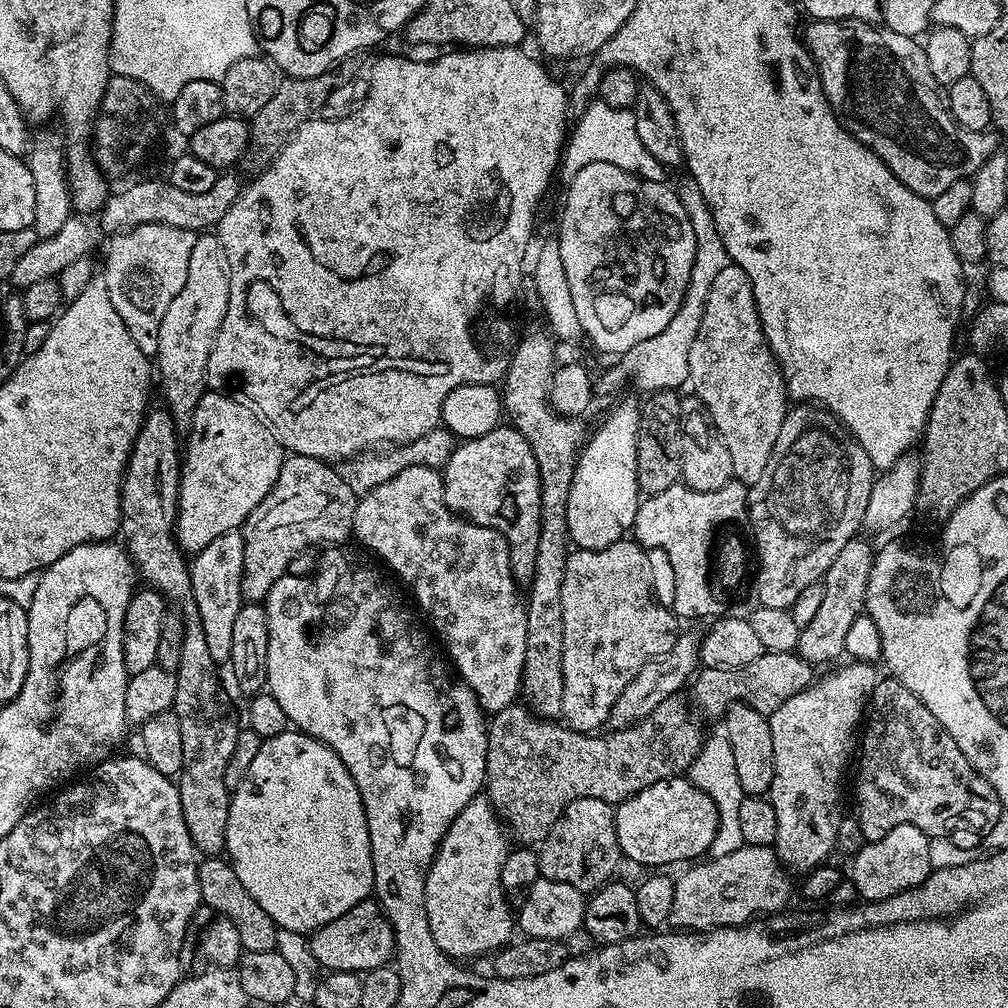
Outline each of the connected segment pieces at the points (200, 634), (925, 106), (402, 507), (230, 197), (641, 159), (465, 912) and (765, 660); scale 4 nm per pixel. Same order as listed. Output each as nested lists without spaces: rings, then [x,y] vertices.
[[[153,407],[145,415],[142,426],[138,430],[138,438],[132,447],[128,465],[124,468],[124,481],[120,484],[120,530],[123,547],[135,571],[144,579],[149,588],[156,589],[169,605],[175,606],[184,623],[182,638],[182,658],[178,658],[176,667],[176,689],[172,708],[178,723],[182,726],[182,770],[178,777],[180,801],[182,802],[182,818],[186,818],[186,830],[190,830],[192,844],[197,853],[208,858],[216,858],[225,851],[226,822],[228,821],[228,801],[230,789],[226,786],[226,762],[230,762],[230,754],[234,754],[234,742],[238,742],[241,725],[236,725],[236,708],[216,673],[218,662],[210,658],[210,650],[206,647],[206,634],[202,630],[202,618],[198,618],[198,606],[192,597],[192,573],[186,553],[176,540],[176,514],[180,510],[180,465],[182,463],[181,437],[176,437],[178,425],[176,419],[169,414],[167,407]]]
[[[812,20],[809,25],[808,29],[803,29],[802,39],[808,45],[808,52],[816,63],[816,69],[822,82],[822,90],[826,94],[829,106],[832,107],[833,112],[839,115],[844,127],[851,132],[852,136],[858,138],[858,142],[871,148],[874,154],[878,154],[878,158],[882,158],[882,162],[886,162],[886,166],[894,174],[894,178],[898,178],[898,182],[910,186],[910,190],[914,190],[914,194],[923,196],[925,200],[931,202],[935,196],[942,194],[942,190],[947,190],[954,182],[966,180],[973,176],[978,170],[978,166],[982,166],[982,162],[986,162],[986,158],[990,158],[998,151],[995,131],[966,130],[966,126],[959,124],[949,112],[945,93],[942,91],[941,84],[934,78],[934,74],[930,74],[930,62],[926,62],[924,46],[919,39],[906,34],[898,34],[889,28],[862,20]]]
[[[412,464],[409,468],[403,468],[401,472],[392,476],[390,482],[382,482],[378,486],[374,486],[374,490],[363,493],[356,502],[354,522],[352,523],[352,536],[355,537],[355,539],[360,539],[361,542],[381,560],[379,563],[383,565],[405,589],[408,587],[409,590],[412,591],[413,597],[411,596],[411,599],[414,601],[415,607],[419,609],[421,613],[424,611],[425,614],[428,615],[429,622],[427,621],[427,623],[430,625],[431,631],[438,637],[447,659],[454,665],[459,679],[468,684],[470,690],[474,690],[480,707],[484,709],[485,713],[495,714],[502,711],[506,706],[517,703],[524,682],[526,634],[528,633],[526,630],[526,614],[528,610],[521,593],[520,596],[516,593],[518,581],[512,574],[512,559],[510,558],[510,550],[508,549],[508,539],[506,539],[497,528],[490,528],[486,524],[477,524],[449,510],[446,506],[446,498],[444,497],[444,477],[435,467],[427,464]]]
[[[236,174],[217,175],[214,187],[203,194],[186,194],[178,190],[178,186],[168,183],[167,179],[140,180],[121,192],[113,191],[109,195],[98,219],[108,234],[127,232],[129,228],[136,228],[139,224],[165,224],[178,226],[182,230],[200,234],[205,230],[212,230],[219,225],[221,218],[234,206],[242,191],[242,183]]]
[[[596,98],[579,116],[580,121],[577,124],[575,121],[562,153],[562,172],[565,172],[565,177],[571,178],[578,174],[578,170],[590,166],[590,162],[610,162],[610,166],[618,166],[641,176],[643,180],[665,183],[665,166],[658,162],[658,158],[654,158],[654,154],[650,154],[650,150],[646,150],[646,146],[642,146],[642,138],[638,138],[638,130],[629,109],[615,108],[603,98]]]
[[[481,794],[475,796],[475,798],[464,807],[462,814],[458,814],[458,818],[454,818],[450,830],[446,830],[442,842],[436,847],[436,857],[432,859],[432,865],[426,870],[424,885],[426,886],[426,918],[430,918],[430,934],[434,934],[434,942],[438,942],[438,946],[447,956],[464,958],[460,956],[486,955],[485,957],[487,957],[489,954],[495,953],[497,950],[505,947],[505,945],[513,939],[512,928],[514,932],[514,912],[504,896],[502,882],[500,881],[502,878],[502,862],[506,862],[506,854],[509,851],[510,840],[506,835],[505,825],[502,823],[500,817],[496,815],[495,810],[492,809],[492,803],[488,801],[487,795]]]
[[[766,650],[758,658],[754,658],[754,662],[750,662],[750,666],[742,666],[738,670],[704,668],[691,681],[692,696],[690,695],[690,700],[697,713],[705,712],[708,716],[723,717],[734,701],[743,697],[740,695],[743,694],[744,687],[748,684],[748,676],[752,676],[752,681],[748,684],[747,703],[763,716],[769,717],[774,710],[778,710],[778,706],[782,706],[782,702],[786,702],[786,698],[794,698],[794,694],[810,687],[814,679],[812,672],[814,672],[813,665],[807,664],[796,652],[769,652]]]

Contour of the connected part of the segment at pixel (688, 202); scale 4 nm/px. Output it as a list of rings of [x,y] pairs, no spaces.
[[[687,174],[681,176],[680,185],[675,185],[674,191],[694,230],[694,266],[690,266],[690,282],[682,298],[682,306],[678,306],[678,314],[670,318],[670,326],[666,326],[666,330],[654,334],[654,338],[646,338],[646,342],[638,342],[638,346],[623,352],[617,364],[610,365],[601,376],[595,377],[594,392],[597,397],[618,391],[627,380],[634,380],[644,394],[661,392],[663,388],[680,390],[683,384],[685,387],[689,383],[690,346],[694,346],[698,326],[702,326],[702,314],[706,314],[706,294],[710,294],[710,285],[716,275],[726,270],[730,261],[726,246],[722,246],[722,234],[718,234],[718,226],[714,226],[714,214],[706,198],[702,198],[702,190],[698,190],[698,182],[694,182]]]

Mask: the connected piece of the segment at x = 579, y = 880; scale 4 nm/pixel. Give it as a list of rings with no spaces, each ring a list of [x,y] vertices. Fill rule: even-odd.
[[[578,798],[570,802],[570,806],[562,810],[558,822],[554,822],[550,834],[546,834],[546,838],[538,846],[538,851],[540,853],[540,875],[543,879],[566,882],[585,894],[602,887],[615,877],[612,875],[615,874],[616,867],[622,864],[622,853],[616,833],[616,808],[602,802],[602,798]]]

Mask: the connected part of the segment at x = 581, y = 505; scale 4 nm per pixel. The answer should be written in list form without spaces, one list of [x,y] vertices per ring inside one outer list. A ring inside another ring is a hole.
[[[620,400],[580,449],[574,482],[570,484],[570,498],[566,500],[568,539],[576,548],[602,550],[631,533],[642,499],[638,486],[636,445],[639,434],[640,404],[637,401]]]

